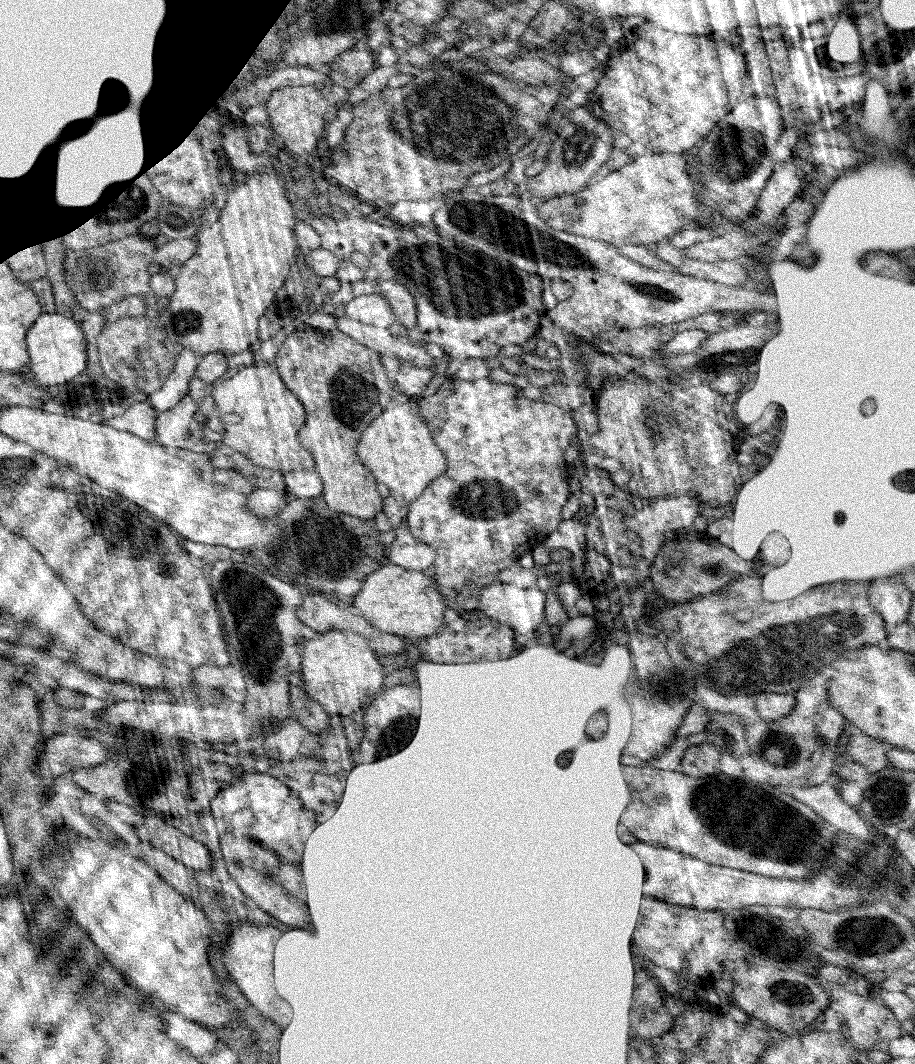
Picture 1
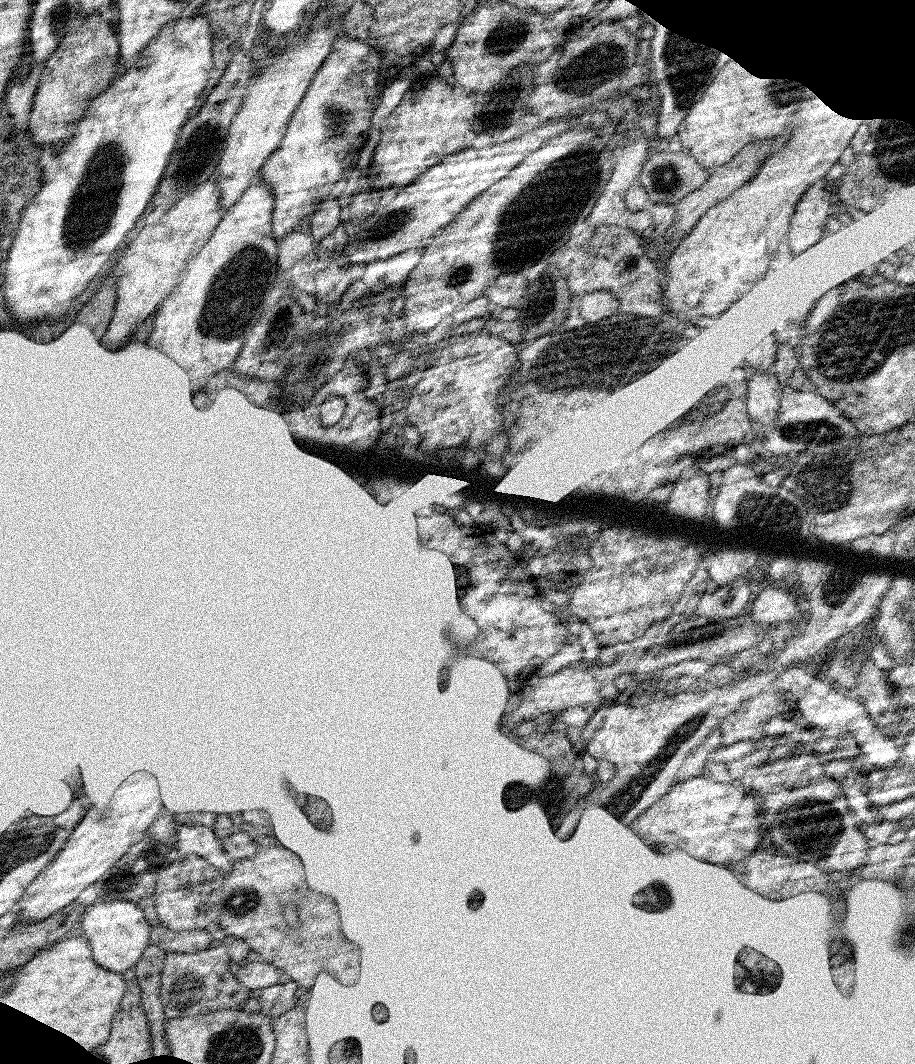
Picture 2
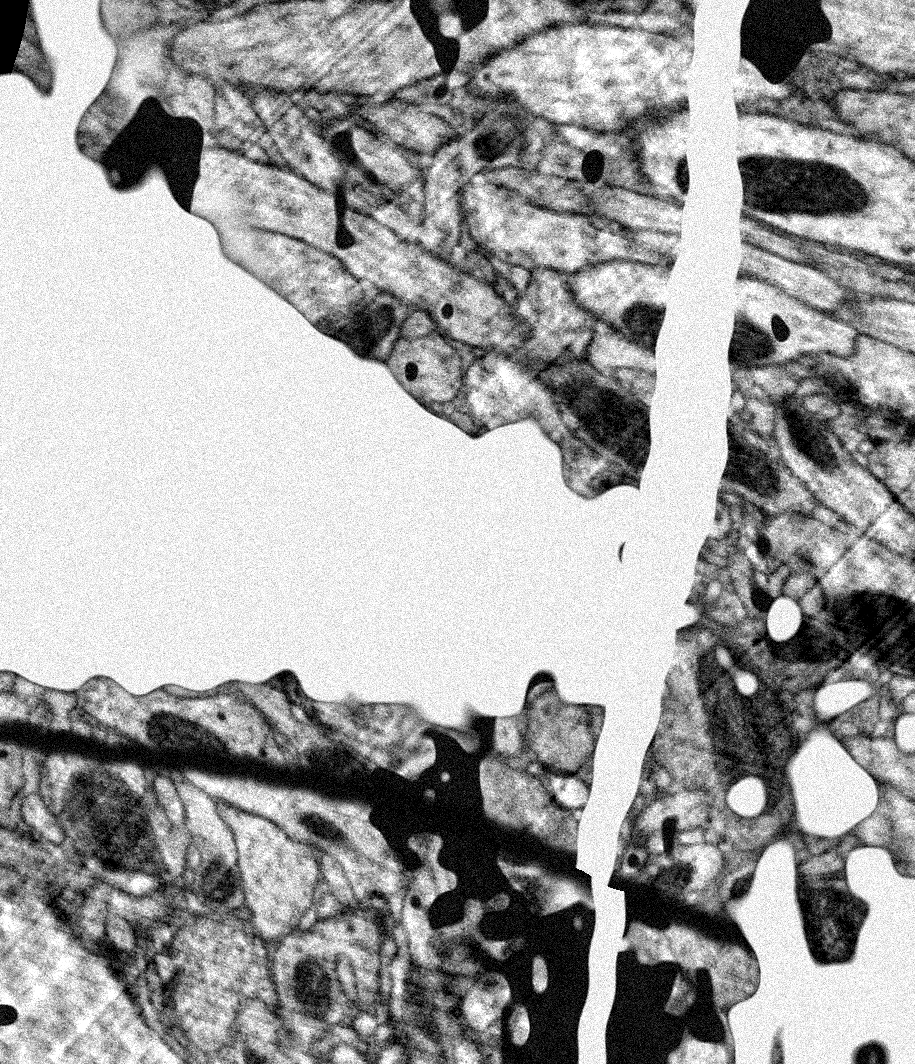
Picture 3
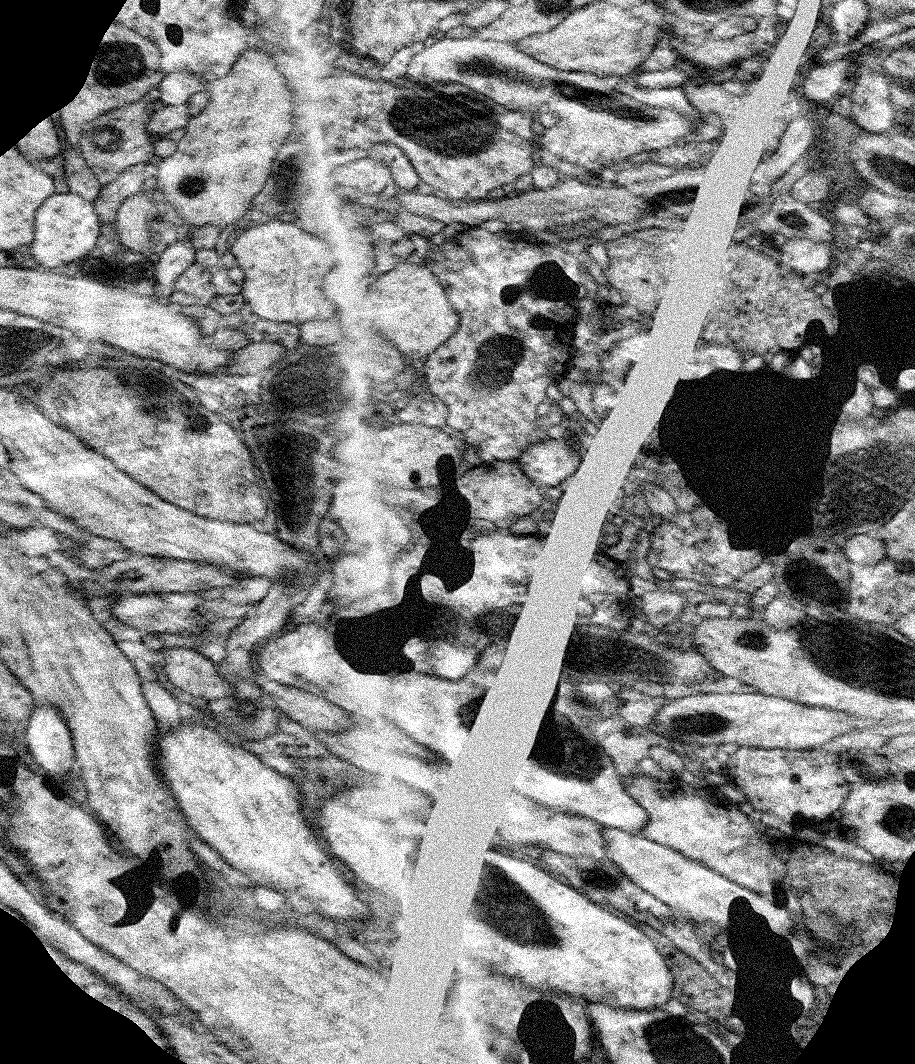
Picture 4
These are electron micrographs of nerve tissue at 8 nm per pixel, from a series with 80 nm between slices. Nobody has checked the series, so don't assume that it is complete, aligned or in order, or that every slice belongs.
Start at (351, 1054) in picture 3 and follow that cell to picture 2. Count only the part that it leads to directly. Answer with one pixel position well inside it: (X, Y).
(880, 795)

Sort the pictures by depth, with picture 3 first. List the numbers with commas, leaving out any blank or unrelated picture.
3, 4, 2, 1

